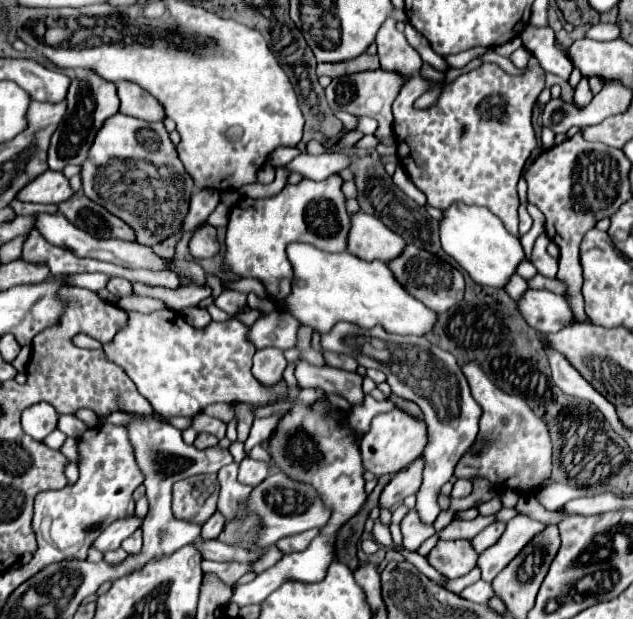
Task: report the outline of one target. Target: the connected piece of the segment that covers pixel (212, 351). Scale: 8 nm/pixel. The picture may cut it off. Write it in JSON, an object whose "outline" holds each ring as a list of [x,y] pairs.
{"outline":[[[168,308],[152,314],[130,312],[126,328],[122,328],[110,344],[104,344],[104,352],[108,360],[118,364],[128,374],[128,378],[136,384],[138,392],[152,404],[154,412],[162,416],[190,418],[216,402],[226,402],[226,404],[246,402],[254,406],[266,406],[276,402],[278,398],[286,400],[288,384],[284,380],[268,388],[252,376],[252,354],[256,352],[256,348],[246,340],[246,328],[248,326],[244,326],[236,318],[230,318],[228,322],[210,322],[206,328],[198,330],[198,328],[192,328],[182,314],[176,316],[176,312]]]}

